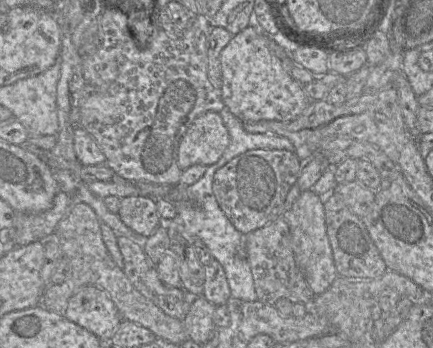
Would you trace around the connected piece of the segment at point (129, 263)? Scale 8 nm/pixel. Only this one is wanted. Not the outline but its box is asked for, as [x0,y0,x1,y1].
[117,236,200,320]

